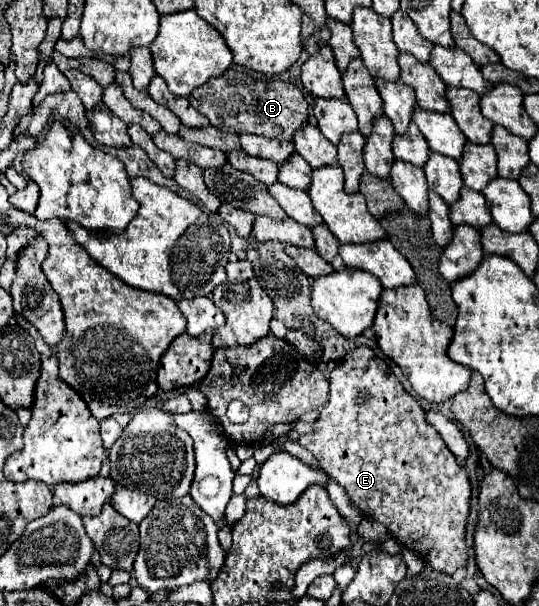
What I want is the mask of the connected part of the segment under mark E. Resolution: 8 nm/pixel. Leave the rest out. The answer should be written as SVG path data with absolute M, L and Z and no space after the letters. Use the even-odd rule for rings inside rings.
M357 346L345 354L345 358L329 372L329 404L321 410L315 428L299 438L299 444L307 448L347 492L351 502L375 522L389 528L391 536L405 548L417 552L431 568L453 574L457 568L467 566L465 524L469 518L471 482L463 466L447 450L439 432L427 422L427 412L421 404L405 392L399 378L391 372L385 358L379 358L369 346ZM367 392L371 396L367 406L355 406L357 394Z

